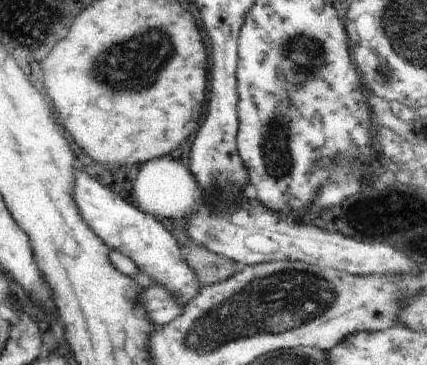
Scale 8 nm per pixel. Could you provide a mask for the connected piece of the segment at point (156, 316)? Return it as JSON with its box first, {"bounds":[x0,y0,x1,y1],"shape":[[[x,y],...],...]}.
{"bounds":[140,284,184,326],"shape":[[[158,284],[142,288],[140,303],[148,319],[158,326],[168,325],[184,313],[184,303],[180,303],[180,299],[164,291],[164,287]]]}

